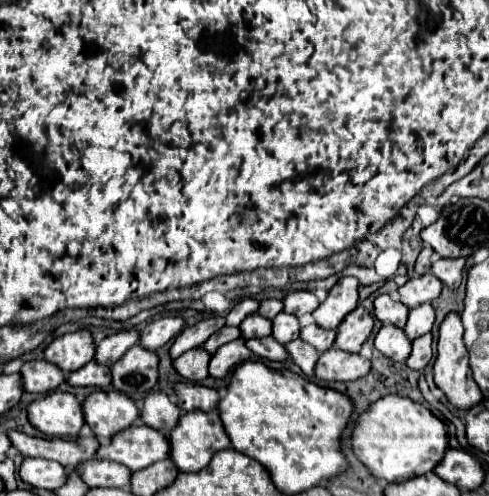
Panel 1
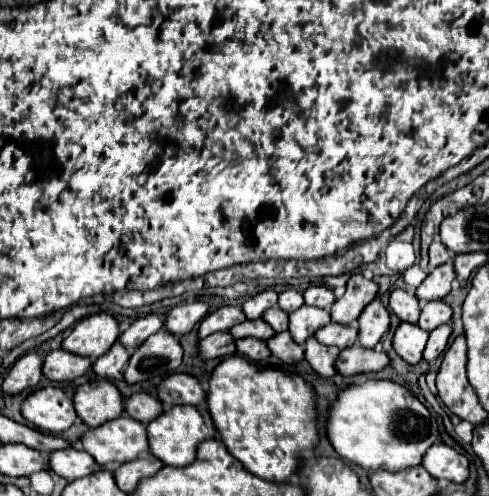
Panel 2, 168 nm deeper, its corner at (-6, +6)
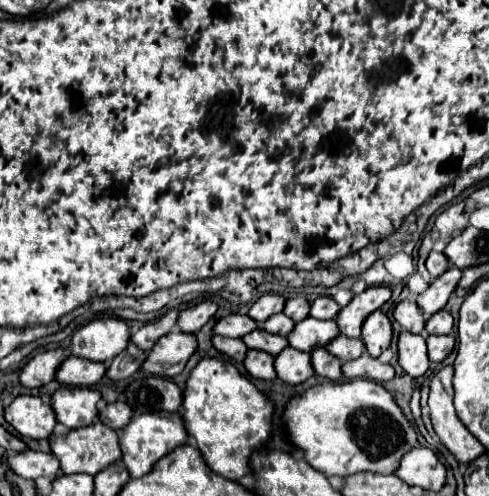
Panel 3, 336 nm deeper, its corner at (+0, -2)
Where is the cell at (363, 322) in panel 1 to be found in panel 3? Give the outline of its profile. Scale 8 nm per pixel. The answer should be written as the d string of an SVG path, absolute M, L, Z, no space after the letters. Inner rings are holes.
M375 310L373 314L367 316L367 320L363 324L361 340L365 342L365 348L373 358L377 358L385 348L389 348L391 336L393 336L391 322L381 310Z

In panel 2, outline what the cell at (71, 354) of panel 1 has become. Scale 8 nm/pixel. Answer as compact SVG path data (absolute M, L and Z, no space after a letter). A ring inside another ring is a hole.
M91 314L75 324L71 334L63 340L63 348L67 352L97 360L117 342L119 334L119 322L111 314Z

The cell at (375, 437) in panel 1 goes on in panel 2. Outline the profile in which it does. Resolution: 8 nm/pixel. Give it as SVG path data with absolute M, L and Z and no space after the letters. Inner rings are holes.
M367 380L365 384L345 386L333 400L327 424L327 438L333 450L349 464L365 470L391 470L419 466L423 452L439 440L437 420L401 384L391 380Z

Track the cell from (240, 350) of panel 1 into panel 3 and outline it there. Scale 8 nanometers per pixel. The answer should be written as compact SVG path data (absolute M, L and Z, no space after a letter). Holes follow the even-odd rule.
M247 350L247 356L245 356L243 364L253 378L261 378L261 380L277 378L271 354L265 354L261 350Z

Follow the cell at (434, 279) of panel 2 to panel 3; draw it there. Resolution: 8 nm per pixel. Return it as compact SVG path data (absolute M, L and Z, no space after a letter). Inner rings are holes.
M449 268L439 278L435 278L435 282L431 282L425 292L421 292L417 296L417 306L421 308L423 316L429 318L447 304L447 300L451 296L451 292L455 290L459 278L461 278L461 270L459 268Z

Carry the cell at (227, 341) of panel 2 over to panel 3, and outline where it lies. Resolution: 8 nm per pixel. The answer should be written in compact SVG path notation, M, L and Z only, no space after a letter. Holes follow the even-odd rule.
M213 336L213 346L215 346L221 354L229 356L229 358L235 360L235 362L243 362L245 352L247 352L247 346L245 346L241 340L237 340L237 338L227 338L227 336Z

